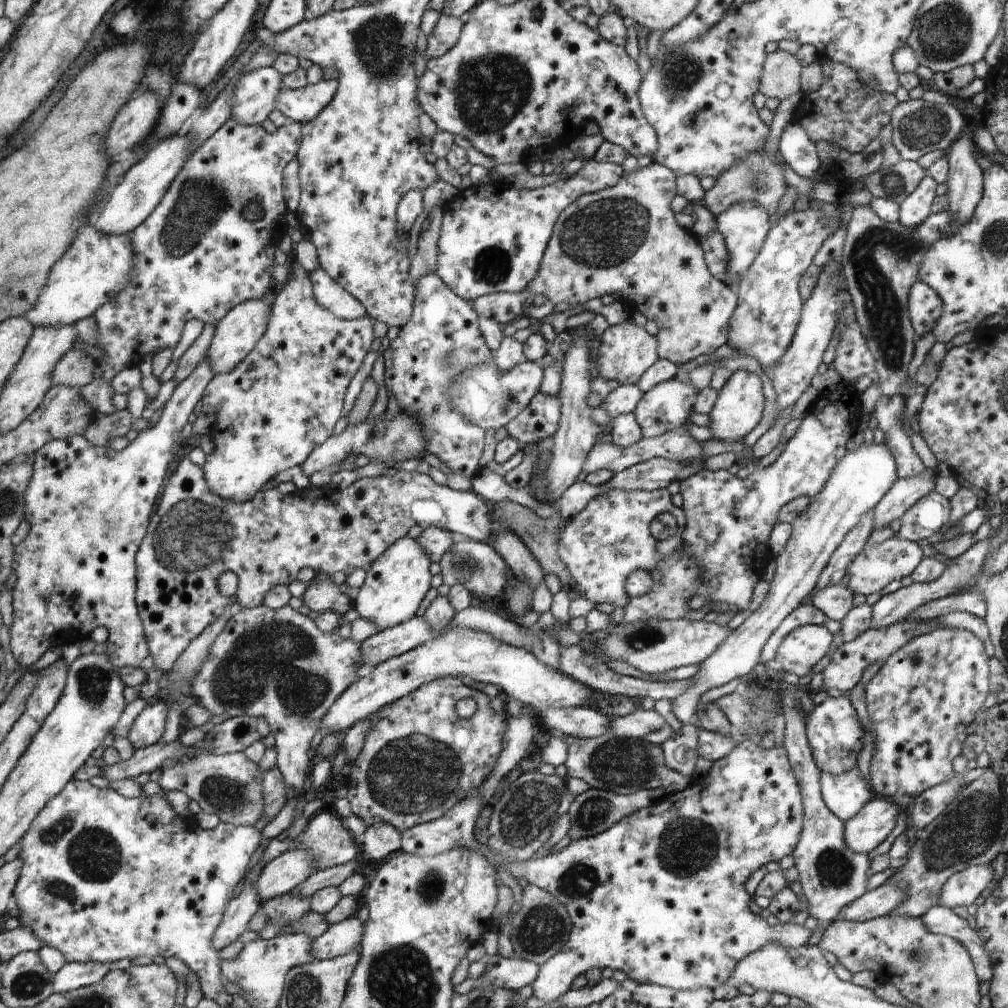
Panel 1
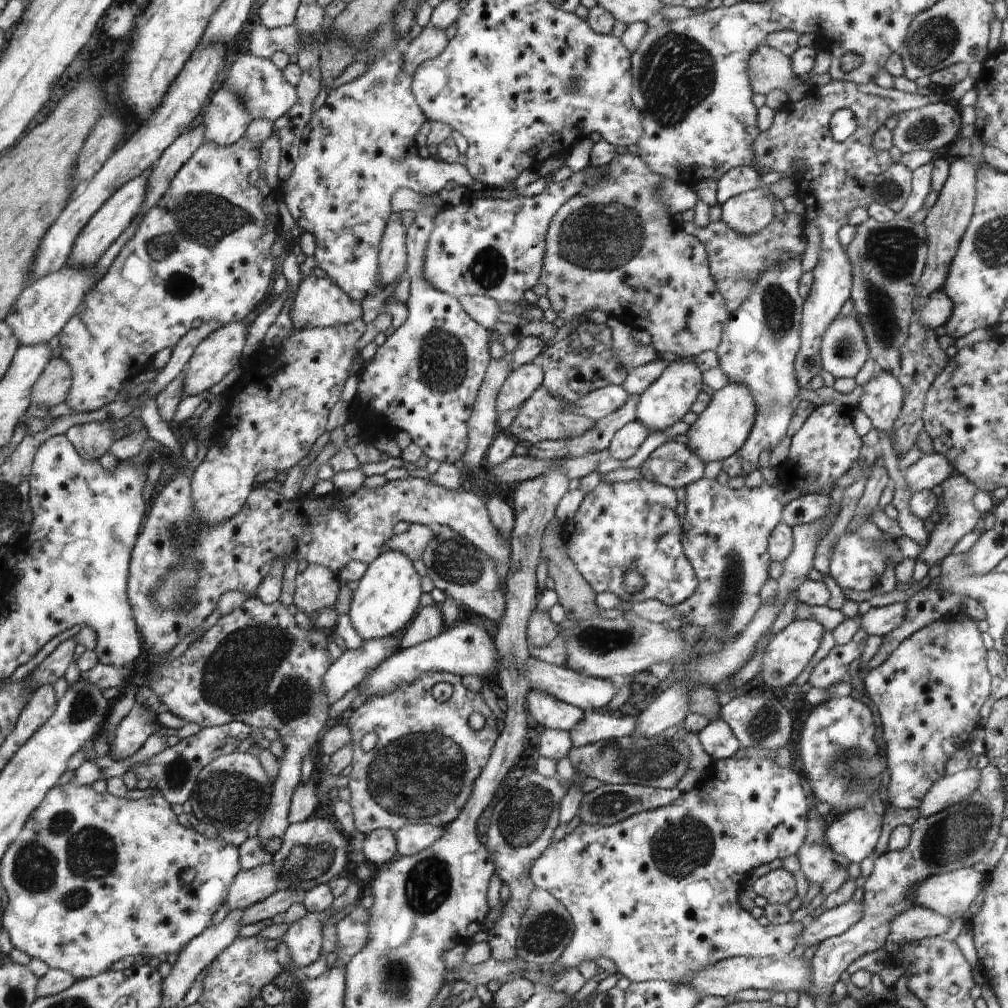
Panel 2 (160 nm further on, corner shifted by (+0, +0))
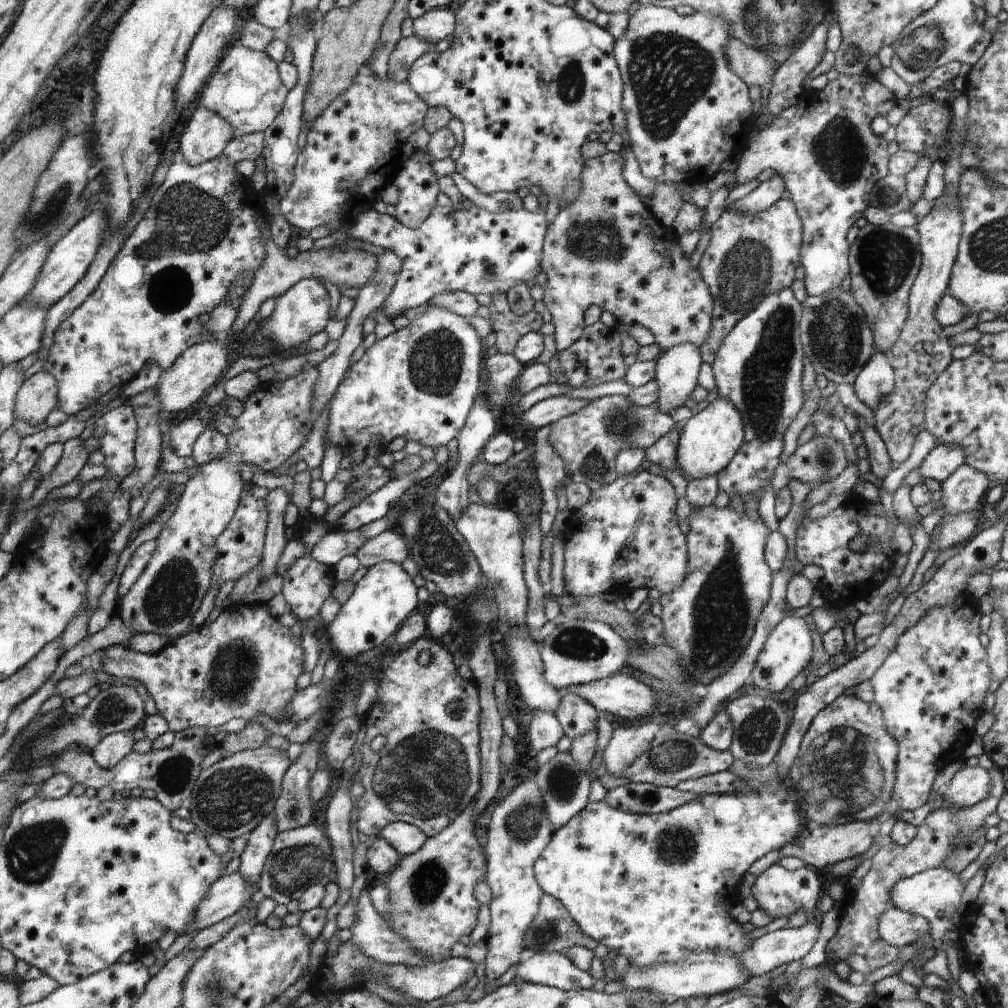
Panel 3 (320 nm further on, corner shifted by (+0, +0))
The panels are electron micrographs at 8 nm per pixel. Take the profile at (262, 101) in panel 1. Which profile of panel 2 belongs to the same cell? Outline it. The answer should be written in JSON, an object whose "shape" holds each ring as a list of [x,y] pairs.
{"shape":[[[218,89],[200,124],[204,126],[203,143],[227,147],[244,137],[252,119],[243,102],[229,89]]]}

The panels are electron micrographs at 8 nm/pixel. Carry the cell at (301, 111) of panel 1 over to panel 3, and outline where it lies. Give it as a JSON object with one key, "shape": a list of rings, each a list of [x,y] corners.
{"shape":[[[234,44],[221,58],[206,86],[196,98],[197,108],[204,107],[218,113],[233,127],[233,138],[262,133],[276,120],[290,93],[281,81],[280,67],[265,53]]]}

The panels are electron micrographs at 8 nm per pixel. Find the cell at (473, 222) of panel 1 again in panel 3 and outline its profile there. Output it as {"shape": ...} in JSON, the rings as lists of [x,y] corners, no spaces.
{"shape":[[[436,205],[428,218],[415,229],[404,226],[392,215],[386,214],[382,208],[368,209],[359,214],[357,221],[349,230],[349,236],[394,252],[402,261],[402,268],[397,274],[396,282],[382,303],[384,314],[392,322],[410,308],[427,304],[440,293],[464,291],[473,295],[507,293],[516,282],[528,282],[540,272],[540,252],[543,249],[544,232],[546,232],[546,216],[538,208],[536,212],[507,211],[490,213],[473,206],[469,211],[454,210],[452,207]]]}

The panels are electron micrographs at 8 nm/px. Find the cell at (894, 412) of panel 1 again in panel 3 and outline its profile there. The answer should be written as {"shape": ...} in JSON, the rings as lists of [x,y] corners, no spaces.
{"shape":[[[875,348],[852,385],[858,398],[874,410],[893,387],[893,368],[887,351]]]}

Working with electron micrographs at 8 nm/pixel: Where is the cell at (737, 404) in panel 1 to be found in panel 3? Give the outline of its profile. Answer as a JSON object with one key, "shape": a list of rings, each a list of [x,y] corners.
{"shape":[[[714,399],[706,408],[683,423],[676,451],[676,463],[686,480],[716,476],[727,468],[732,457],[742,446],[742,417],[737,407],[727,400]]]}

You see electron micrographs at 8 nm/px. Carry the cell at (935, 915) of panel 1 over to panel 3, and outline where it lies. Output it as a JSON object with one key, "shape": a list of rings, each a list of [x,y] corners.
{"shape":[[[894,907],[886,910],[878,919],[879,938],[899,949],[910,945],[914,938],[922,939],[929,926],[929,922],[924,917]]]}

